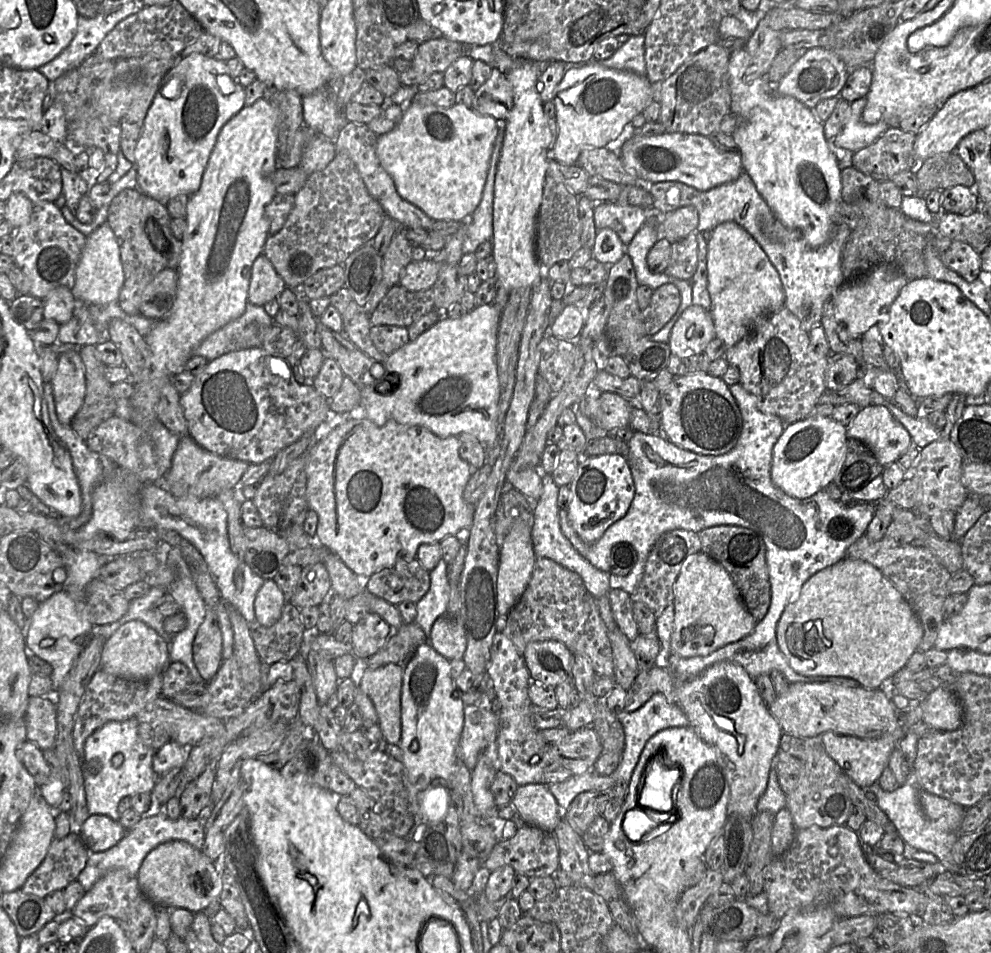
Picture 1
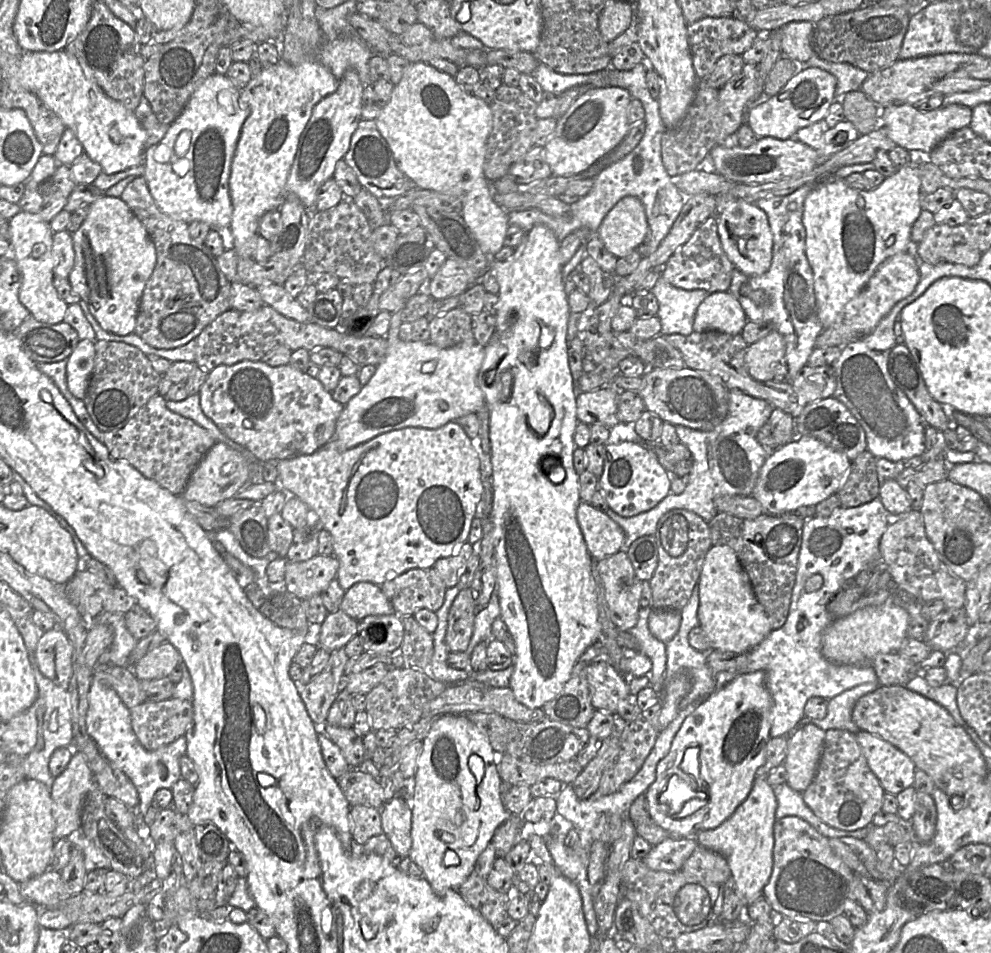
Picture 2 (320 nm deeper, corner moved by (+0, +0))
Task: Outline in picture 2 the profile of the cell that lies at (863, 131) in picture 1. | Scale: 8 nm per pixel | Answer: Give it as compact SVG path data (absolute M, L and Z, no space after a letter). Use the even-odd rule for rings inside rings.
M892 104L880 107L880 127L885 127L889 137L897 146L914 153L917 161L919 161L920 157L923 157L920 155L930 154L951 133L969 126L972 118L972 108L959 104L941 106L932 111L920 111L915 105L911 104Z

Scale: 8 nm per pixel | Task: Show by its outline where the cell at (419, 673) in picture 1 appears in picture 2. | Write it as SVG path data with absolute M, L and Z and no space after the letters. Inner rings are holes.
M445 714L434 719L429 733L422 740L423 748L417 760L417 769L414 775L415 779L415 790L413 797L407 800L411 810L412 810L412 826L411 826L411 838L412 845L409 853L410 859L416 863L423 872L423 878L425 878L433 890L439 894L444 895L444 893L449 889L458 890L459 886L468 878L472 873L475 863L479 855L484 851L487 845L491 842L496 829L506 821L512 813L508 812L505 808L502 797L501 797L501 783L498 772L498 754L494 752L488 738L485 734L472 723L467 716L459 714ZM442 833L451 834L454 837L453 842L445 842L441 839Z

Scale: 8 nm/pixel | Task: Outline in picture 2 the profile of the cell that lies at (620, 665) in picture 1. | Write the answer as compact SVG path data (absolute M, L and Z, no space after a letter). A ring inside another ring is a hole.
M618 551L596 562L612 622L620 631L629 631L638 621L643 581L635 574L626 551Z

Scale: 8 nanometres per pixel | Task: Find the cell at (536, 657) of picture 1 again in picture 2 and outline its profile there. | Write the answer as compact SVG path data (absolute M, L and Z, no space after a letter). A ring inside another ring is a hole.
M606 661L592 662L586 667L591 702L595 709L616 713L619 702L631 694L624 675Z

